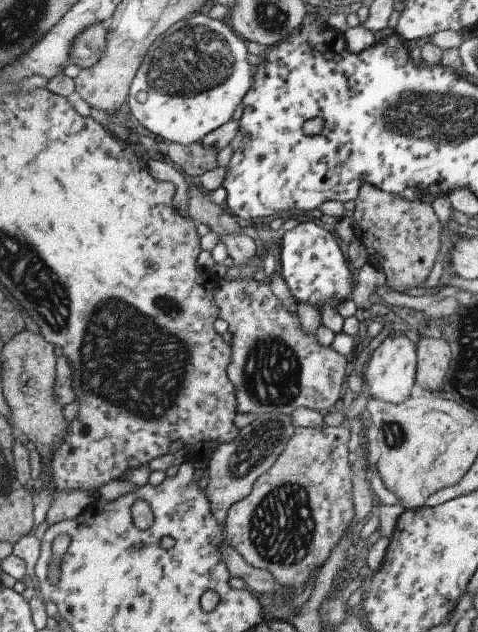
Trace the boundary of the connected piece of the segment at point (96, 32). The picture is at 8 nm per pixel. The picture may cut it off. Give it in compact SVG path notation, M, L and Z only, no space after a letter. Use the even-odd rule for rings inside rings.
M103 23L91 25L72 42L71 64L86 69L101 60L106 51L107 25Z

